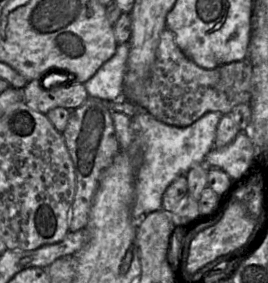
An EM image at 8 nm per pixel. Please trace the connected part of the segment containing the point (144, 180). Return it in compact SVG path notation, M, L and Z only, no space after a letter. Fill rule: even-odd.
M140 110L129 117L124 113L112 112L116 137L121 149L127 149L135 139L135 134L143 135L142 162L135 179L135 199L132 217L135 221L145 215L162 210L162 196L167 187L179 176L198 164L203 164L206 155L214 148L217 126L223 114L208 112L186 127L165 124L155 119L148 111Z

